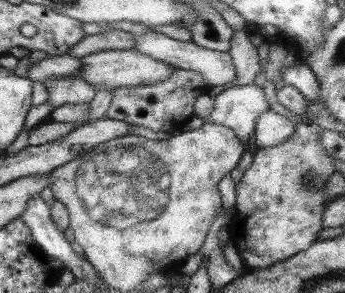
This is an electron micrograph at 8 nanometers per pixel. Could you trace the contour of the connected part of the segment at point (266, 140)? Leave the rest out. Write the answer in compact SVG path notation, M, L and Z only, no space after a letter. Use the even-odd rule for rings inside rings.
M271 110L255 117L254 139L258 149L275 147L285 143L293 135L294 125L284 116Z

